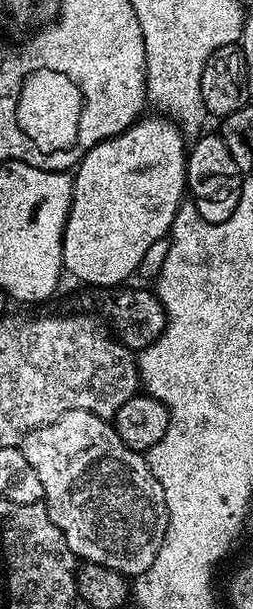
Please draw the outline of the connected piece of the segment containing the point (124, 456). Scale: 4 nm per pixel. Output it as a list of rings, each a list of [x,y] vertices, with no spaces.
[[[70,411],[49,425],[33,429],[23,439],[21,450],[41,480],[42,502],[47,505],[49,517],[61,529],[76,560],[107,566],[126,577],[144,575],[153,565],[157,549],[161,549],[167,528],[163,486],[153,477],[146,458],[121,441],[108,420],[88,411]]]

